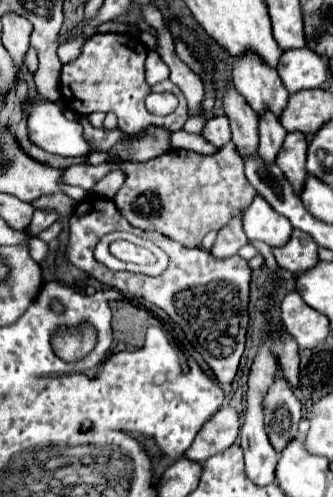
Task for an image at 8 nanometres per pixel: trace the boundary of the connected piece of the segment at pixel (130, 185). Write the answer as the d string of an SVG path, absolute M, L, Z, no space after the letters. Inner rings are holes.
M234 143L220 147L216 155L172 149L156 159L120 165L120 169L126 173L126 181L114 203L128 223L138 229L158 231L186 247L200 247L208 231L220 231L234 215L244 213L256 197Z

